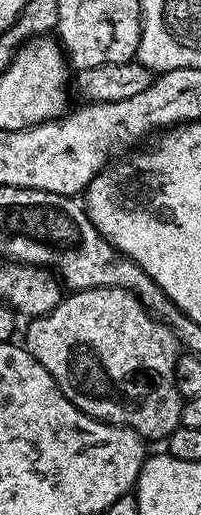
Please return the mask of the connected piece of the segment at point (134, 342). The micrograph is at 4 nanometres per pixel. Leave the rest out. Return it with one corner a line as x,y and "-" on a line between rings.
88,288
67,293
52,312
30,318
24,345
27,352
56,380
60,392
88,416
110,422
114,426
127,426
143,440
165,440
182,425
184,399
176,388
174,373
180,353
180,343
174,331
146,313
144,304
124,288

